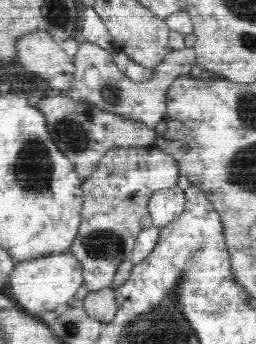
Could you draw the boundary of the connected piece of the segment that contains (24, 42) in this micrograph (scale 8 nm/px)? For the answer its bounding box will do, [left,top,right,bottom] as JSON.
[16,25,75,90]

